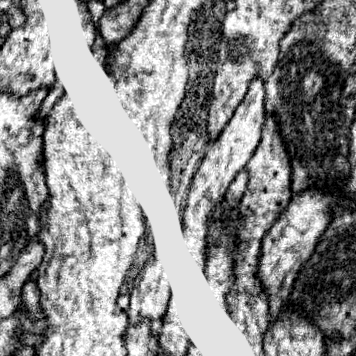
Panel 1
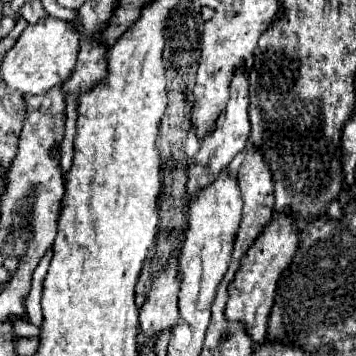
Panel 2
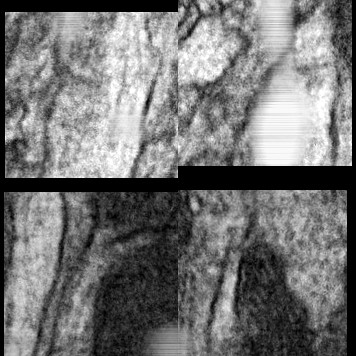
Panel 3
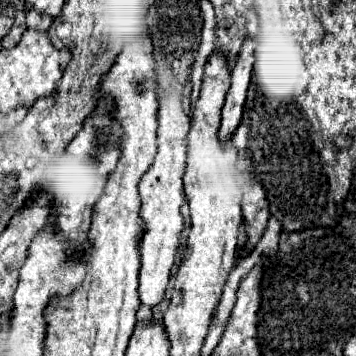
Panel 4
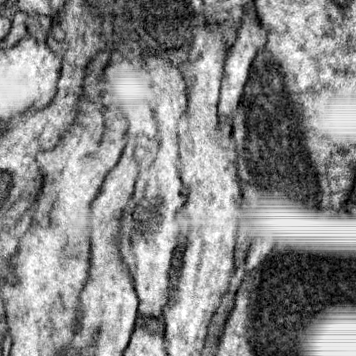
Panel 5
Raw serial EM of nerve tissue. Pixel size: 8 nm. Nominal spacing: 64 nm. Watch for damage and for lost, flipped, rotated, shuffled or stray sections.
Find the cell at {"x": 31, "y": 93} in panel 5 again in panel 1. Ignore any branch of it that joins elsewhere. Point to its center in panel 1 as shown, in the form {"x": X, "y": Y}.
{"x": 29, "y": 58}

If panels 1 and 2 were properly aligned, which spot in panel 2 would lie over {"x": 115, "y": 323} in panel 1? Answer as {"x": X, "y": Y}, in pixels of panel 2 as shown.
{"x": 129, "y": 322}

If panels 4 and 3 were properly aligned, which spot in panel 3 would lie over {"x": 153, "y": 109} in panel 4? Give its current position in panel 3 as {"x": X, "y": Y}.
{"x": 327, "y": 99}

